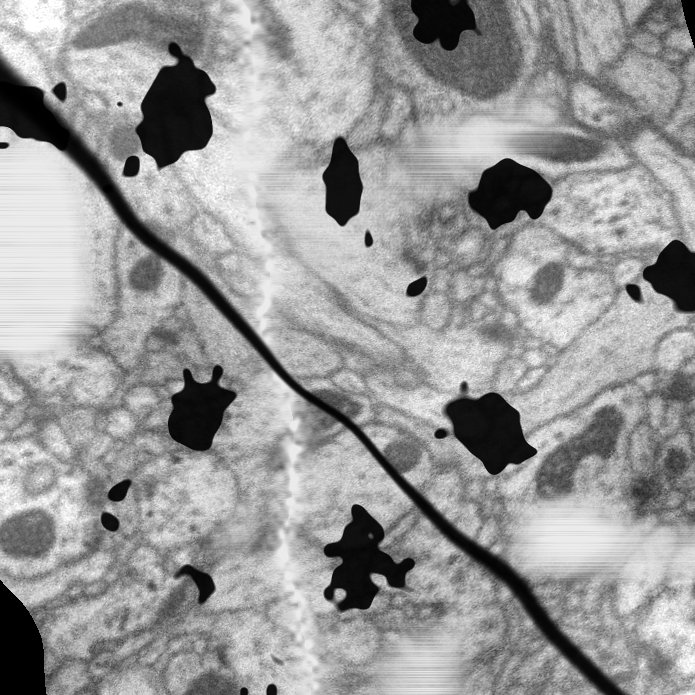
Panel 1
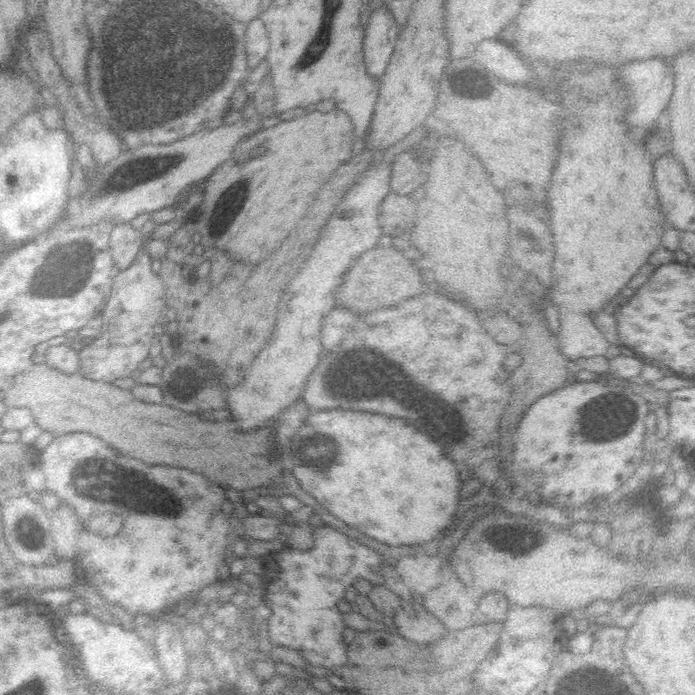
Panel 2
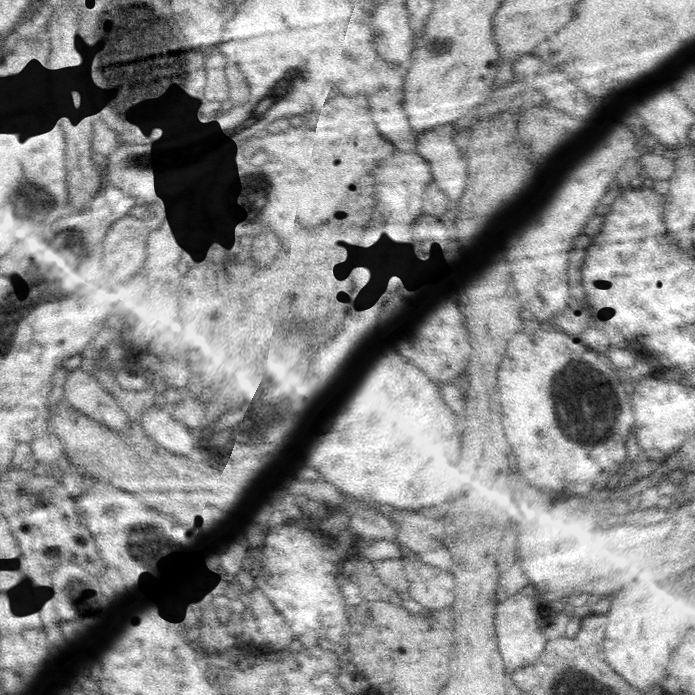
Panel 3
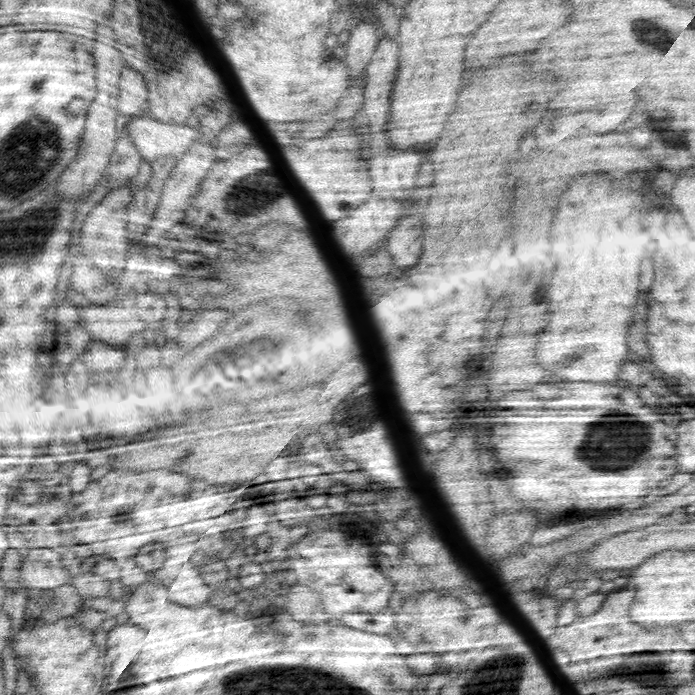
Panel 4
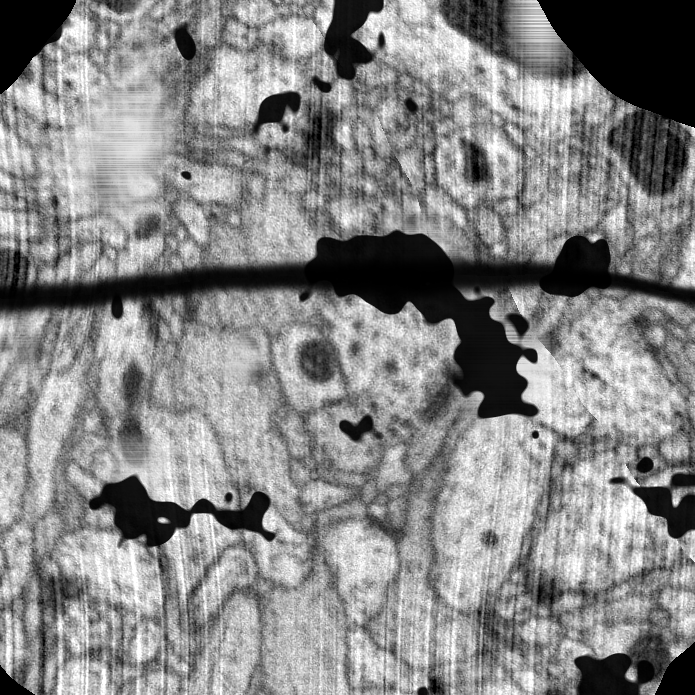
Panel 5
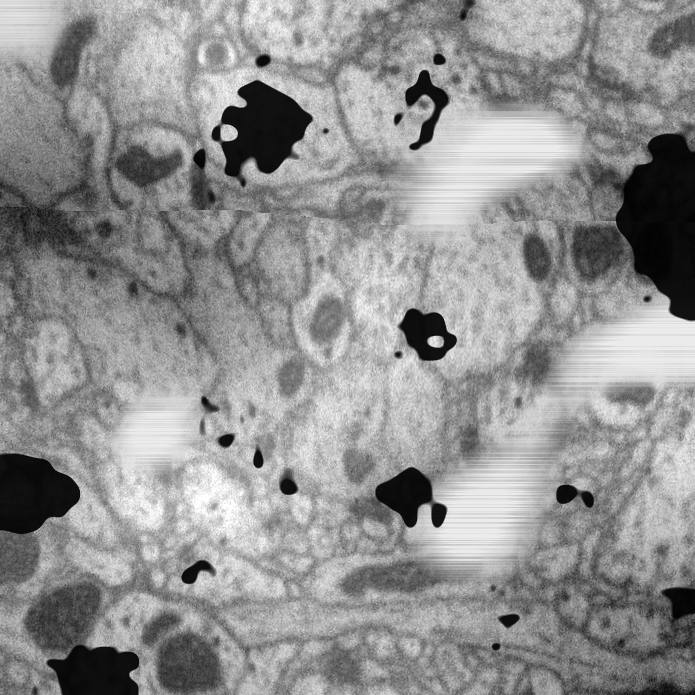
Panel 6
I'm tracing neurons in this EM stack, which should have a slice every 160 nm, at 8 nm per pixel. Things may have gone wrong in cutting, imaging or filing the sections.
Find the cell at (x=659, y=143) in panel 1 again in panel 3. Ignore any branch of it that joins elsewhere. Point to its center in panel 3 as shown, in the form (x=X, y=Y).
(x=23, y=639)

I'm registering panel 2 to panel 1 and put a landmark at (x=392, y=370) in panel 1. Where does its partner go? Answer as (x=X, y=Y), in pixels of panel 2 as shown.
(x=275, y=342)

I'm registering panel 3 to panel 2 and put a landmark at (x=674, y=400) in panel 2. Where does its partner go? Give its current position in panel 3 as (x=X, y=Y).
(x=648, y=391)

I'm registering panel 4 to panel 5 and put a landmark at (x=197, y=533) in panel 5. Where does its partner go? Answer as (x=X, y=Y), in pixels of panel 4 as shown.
(x=342, y=158)

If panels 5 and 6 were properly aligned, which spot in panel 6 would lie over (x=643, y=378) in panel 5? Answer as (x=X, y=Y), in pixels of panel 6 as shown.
(x=453, y=83)

